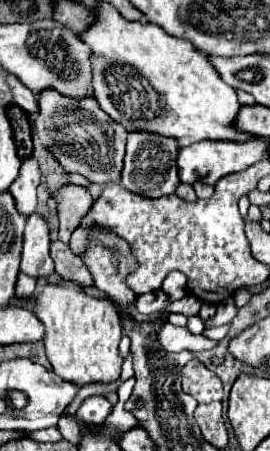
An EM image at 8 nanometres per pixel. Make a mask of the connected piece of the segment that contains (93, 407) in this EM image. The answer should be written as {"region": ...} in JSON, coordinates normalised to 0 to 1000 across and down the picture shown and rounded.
{"region":[[[330,878],[322,887],[307,887],[307,896],[285,905],[285,931],[322,936],[322,940],[367,940],[396,927],[396,918],[411,914],[411,891],[389,887],[381,878]]]}

